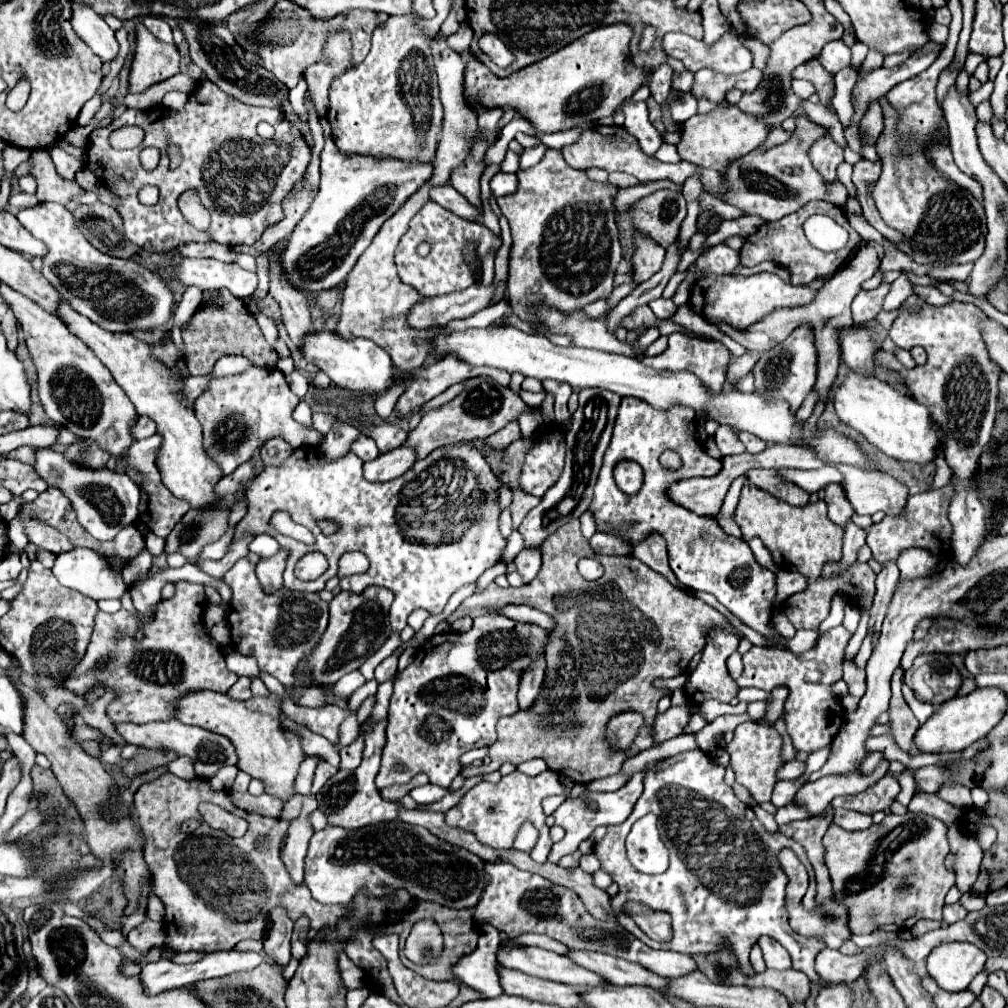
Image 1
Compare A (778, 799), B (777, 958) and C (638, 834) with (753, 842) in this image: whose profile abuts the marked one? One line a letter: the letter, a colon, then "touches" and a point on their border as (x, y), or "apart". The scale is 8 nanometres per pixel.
A: apart
B: touches (780, 944)
C: touches (661, 841)

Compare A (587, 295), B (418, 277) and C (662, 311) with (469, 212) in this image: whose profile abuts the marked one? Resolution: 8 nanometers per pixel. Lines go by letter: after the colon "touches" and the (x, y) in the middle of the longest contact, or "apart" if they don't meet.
A: apart
B: touches (454, 213)
C: apart

